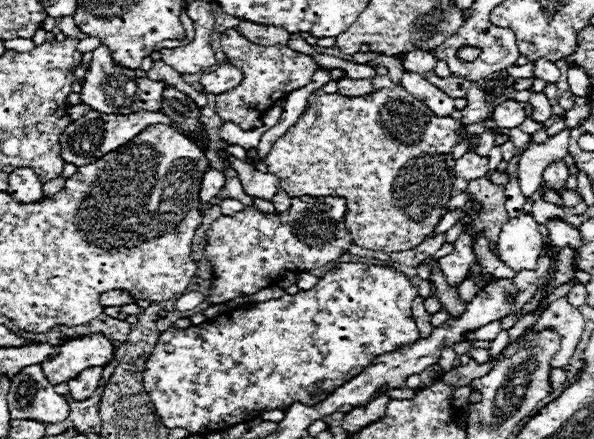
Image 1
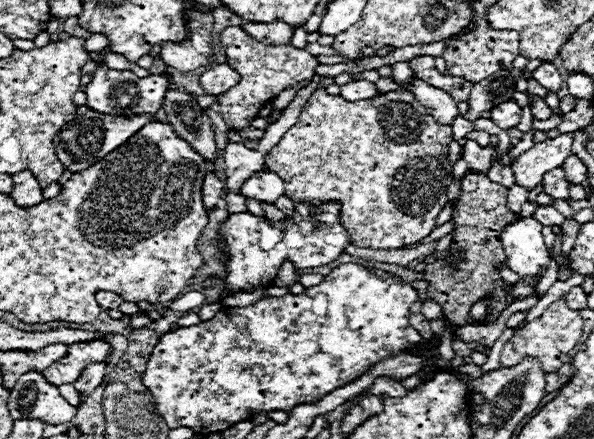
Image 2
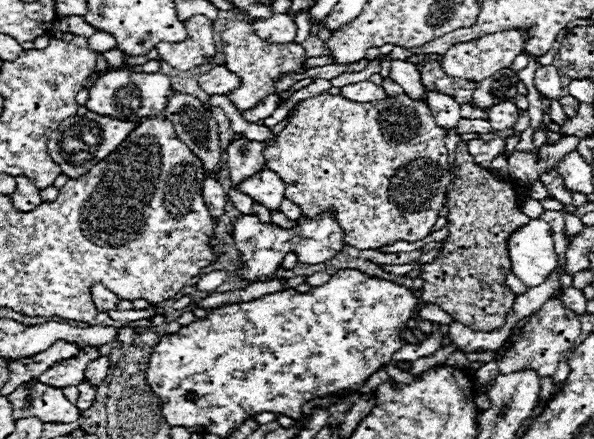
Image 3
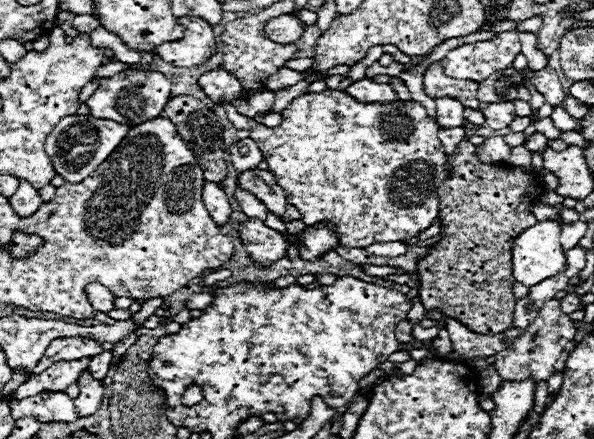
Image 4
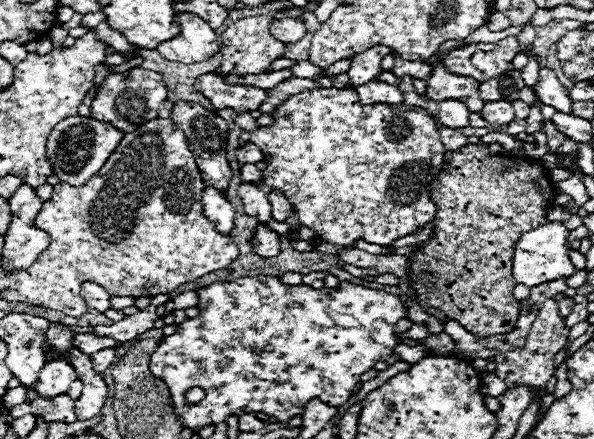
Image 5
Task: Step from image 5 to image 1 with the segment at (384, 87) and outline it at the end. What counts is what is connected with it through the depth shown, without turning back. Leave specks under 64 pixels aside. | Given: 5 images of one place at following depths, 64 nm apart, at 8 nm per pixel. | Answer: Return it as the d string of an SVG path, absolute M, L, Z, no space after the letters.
M338 78L338 94L346 96L364 96L372 92L372 82L370 80L352 80L352 78Z

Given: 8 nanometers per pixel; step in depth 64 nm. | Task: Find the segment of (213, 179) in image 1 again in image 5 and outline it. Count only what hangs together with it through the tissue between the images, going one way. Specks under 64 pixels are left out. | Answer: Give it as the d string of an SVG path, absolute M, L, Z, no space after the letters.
M206 186L202 198L204 198L204 214L208 216L208 220L222 234L230 234L230 230L234 226L234 214L236 212L234 212L232 204L226 200L226 196L222 192L218 192L216 188Z

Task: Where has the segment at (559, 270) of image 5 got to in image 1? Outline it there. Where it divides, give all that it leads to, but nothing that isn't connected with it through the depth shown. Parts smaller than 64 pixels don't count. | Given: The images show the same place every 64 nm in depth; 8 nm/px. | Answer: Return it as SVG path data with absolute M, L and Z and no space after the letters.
M520 214L510 218L500 232L496 244L496 256L514 272L526 268L534 270L544 242L538 230L538 222L532 216Z

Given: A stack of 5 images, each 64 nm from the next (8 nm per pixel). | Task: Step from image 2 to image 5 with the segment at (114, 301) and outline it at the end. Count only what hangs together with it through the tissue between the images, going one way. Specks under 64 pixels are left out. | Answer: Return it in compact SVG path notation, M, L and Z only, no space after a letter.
M84 282L82 284L82 298L86 304L98 312L106 312L110 308L110 294L96 282Z

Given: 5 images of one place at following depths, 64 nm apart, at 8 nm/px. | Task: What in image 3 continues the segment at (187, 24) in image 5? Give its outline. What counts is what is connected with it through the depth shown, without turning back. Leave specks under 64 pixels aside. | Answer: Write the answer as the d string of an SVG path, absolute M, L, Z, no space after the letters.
M194 16L184 22L188 30L188 38L184 42L160 42L158 54L162 62L168 62L170 66L178 70L190 70L196 66L202 66L210 62L210 58L216 54L214 38L212 38L212 22L204 16Z

